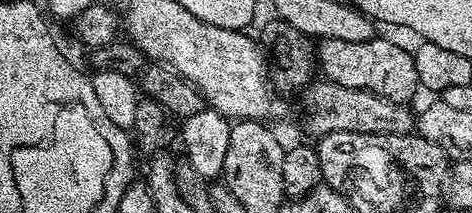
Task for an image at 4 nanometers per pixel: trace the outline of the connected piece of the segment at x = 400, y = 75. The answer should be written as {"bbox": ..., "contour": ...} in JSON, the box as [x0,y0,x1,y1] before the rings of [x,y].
{"bbox":[317,36,421,103],"contour":[[[376,36],[364,42],[324,38],[317,46],[317,66],[326,81],[336,82],[345,88],[372,90],[374,94],[380,94],[394,102],[410,103],[412,101],[410,98],[415,93],[420,93],[421,90],[414,53],[410,49],[402,50],[397,43],[390,42],[389,39],[382,38],[382,36]]]}

